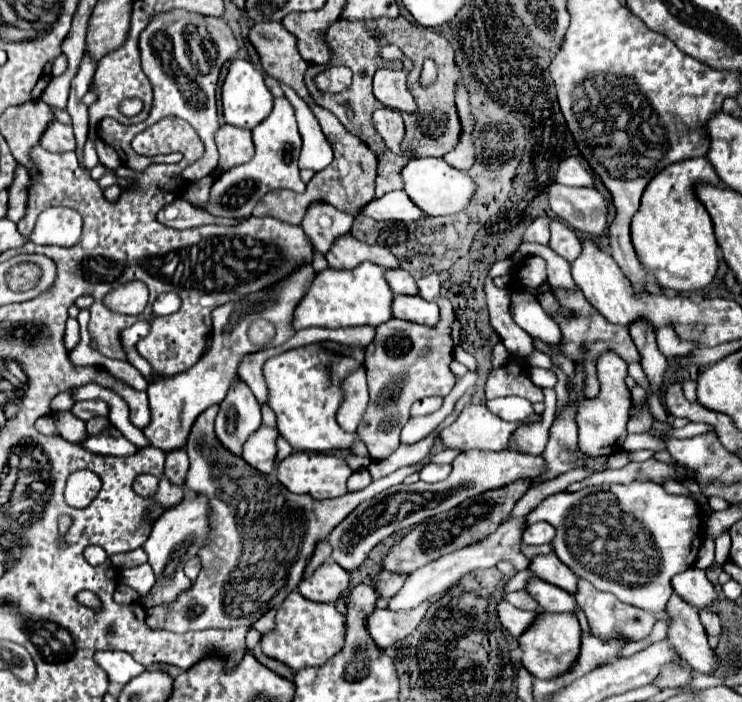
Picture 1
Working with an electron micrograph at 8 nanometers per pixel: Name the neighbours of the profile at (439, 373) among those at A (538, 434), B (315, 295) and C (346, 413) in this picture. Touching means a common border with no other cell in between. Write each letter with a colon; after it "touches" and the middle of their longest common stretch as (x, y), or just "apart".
A: apart
B: touches (384, 322)
C: touches (368, 401)

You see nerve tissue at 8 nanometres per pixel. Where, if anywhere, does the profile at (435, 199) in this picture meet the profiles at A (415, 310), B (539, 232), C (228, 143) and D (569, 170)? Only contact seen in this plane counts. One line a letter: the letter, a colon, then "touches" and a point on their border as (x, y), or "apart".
A: apart
B: apart
C: apart
D: apart

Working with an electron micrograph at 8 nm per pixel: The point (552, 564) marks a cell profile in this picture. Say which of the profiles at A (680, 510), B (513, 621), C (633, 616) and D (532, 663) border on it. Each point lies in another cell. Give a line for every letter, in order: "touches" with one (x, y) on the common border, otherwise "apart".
A: touches (565, 564)
B: apart
C: touches (576, 587)
D: apart

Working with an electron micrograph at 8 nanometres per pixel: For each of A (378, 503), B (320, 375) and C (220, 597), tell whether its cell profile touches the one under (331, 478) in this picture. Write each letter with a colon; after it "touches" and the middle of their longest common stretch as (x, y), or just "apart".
A: apart
B: touches (323, 452)
C: touches (304, 493)

